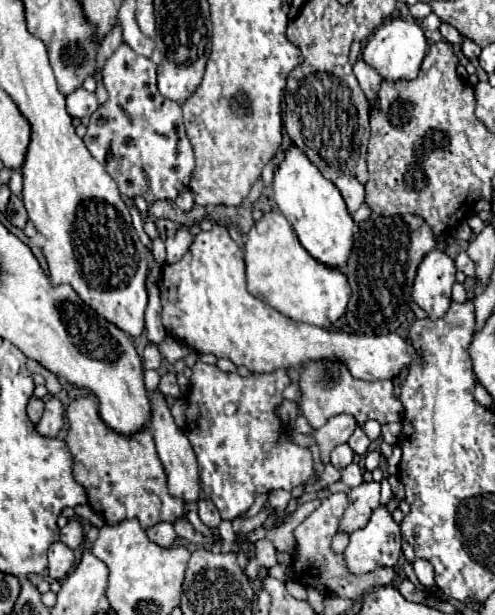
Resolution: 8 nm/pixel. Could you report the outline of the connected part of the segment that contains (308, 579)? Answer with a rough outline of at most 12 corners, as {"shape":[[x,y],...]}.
{"shape":[[332,494],[294,530],[296,580],[360,598],[392,568],[352,576],[330,550],[346,494]]}

